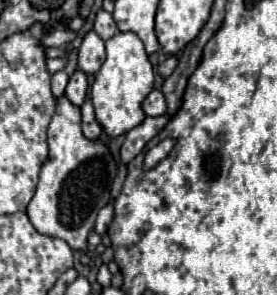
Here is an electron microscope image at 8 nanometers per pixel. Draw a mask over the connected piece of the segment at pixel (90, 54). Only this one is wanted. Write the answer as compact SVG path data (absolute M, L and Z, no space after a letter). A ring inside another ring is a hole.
M95 31L87 33L81 47L79 47L79 69L85 75L95 75L103 65L103 41Z

